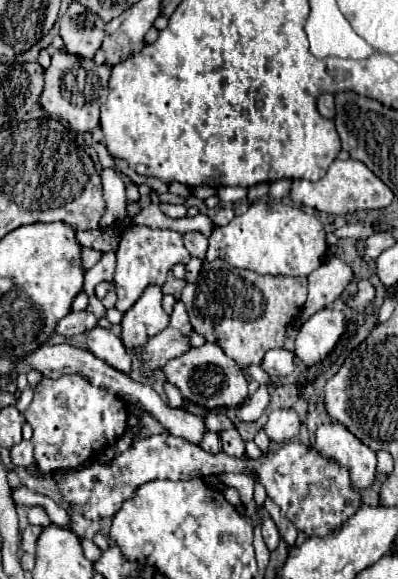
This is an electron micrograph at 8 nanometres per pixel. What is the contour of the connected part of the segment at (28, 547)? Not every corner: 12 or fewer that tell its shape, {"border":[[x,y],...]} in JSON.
{"border":[[29,525],[21,533],[21,549],[33,555],[43,527]]}

